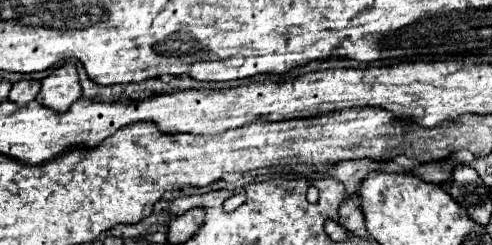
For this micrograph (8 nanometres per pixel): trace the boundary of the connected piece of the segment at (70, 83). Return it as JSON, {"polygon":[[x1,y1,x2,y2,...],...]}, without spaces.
{"polygon":[[66,62,42,80,42,88,36,96,36,102,54,112,66,112,80,98,82,88,78,82,76,66,72,62]]}

